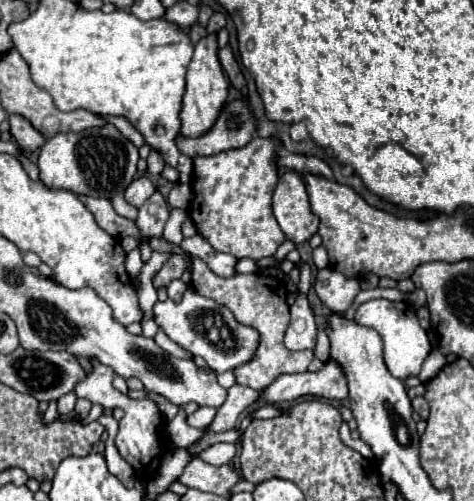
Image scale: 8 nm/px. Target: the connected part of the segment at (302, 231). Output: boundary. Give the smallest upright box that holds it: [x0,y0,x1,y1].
[272,171,318,243]

